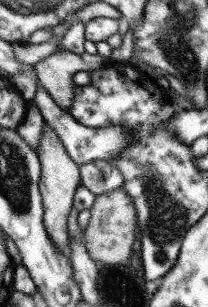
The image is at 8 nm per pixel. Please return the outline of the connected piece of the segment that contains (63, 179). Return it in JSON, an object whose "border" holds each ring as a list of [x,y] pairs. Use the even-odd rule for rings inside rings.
{"border":[[[46,123],[38,139],[36,156],[40,163],[38,189],[42,198],[42,224],[53,245],[63,253],[67,248],[66,220],[72,208],[72,196],[80,185],[78,165],[66,154],[65,147],[59,141],[54,129]]]}

